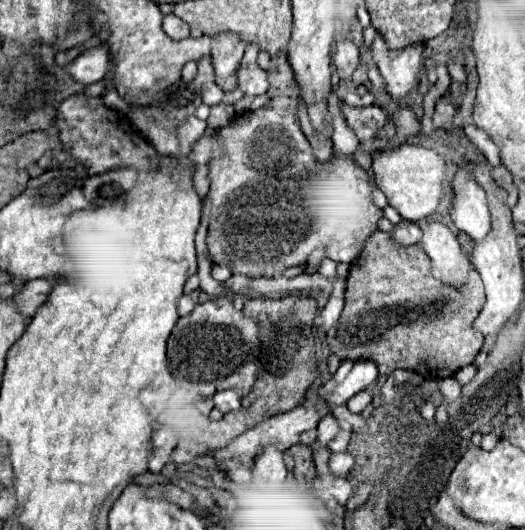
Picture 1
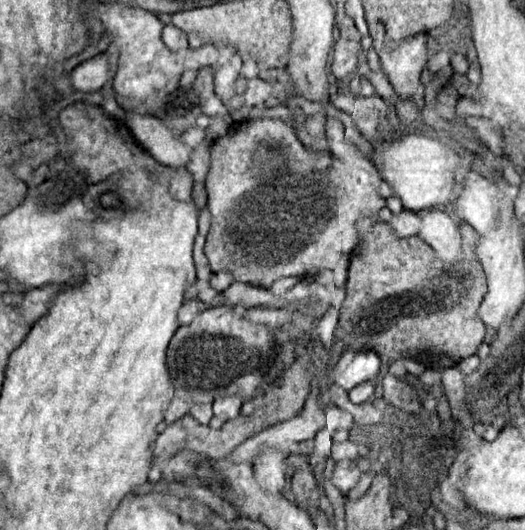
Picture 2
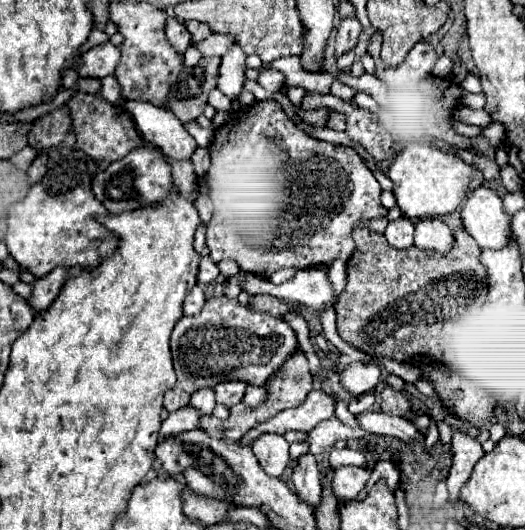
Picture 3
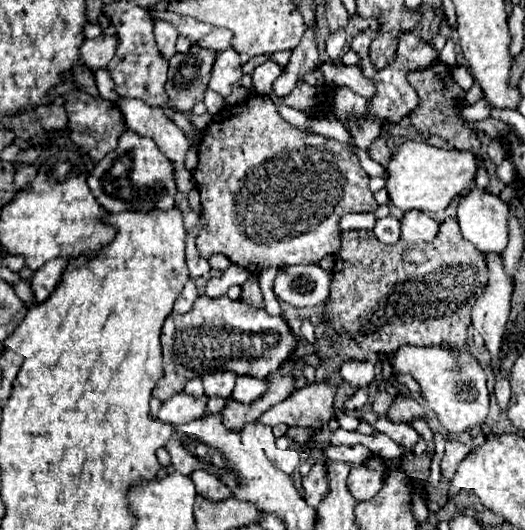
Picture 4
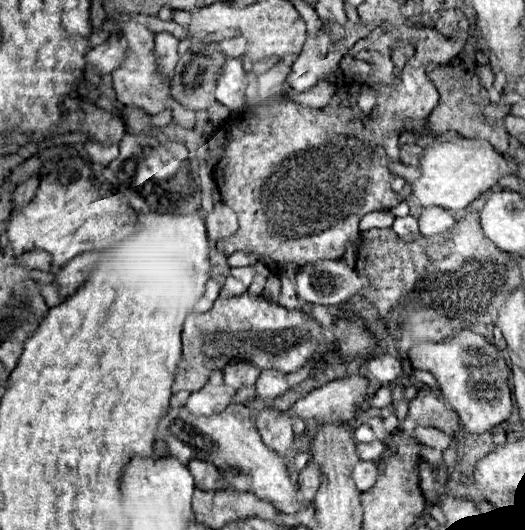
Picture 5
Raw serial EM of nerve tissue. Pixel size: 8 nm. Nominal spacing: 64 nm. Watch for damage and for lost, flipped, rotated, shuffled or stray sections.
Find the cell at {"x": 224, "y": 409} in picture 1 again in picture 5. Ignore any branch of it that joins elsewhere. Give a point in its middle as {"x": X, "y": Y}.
{"x": 238, "y": 375}

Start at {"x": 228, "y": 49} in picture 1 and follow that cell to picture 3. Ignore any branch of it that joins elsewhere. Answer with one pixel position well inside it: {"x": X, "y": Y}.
{"x": 231, "y": 77}

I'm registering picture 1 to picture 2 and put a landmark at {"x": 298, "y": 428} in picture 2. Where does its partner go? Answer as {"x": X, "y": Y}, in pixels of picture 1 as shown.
{"x": 300, "y": 418}

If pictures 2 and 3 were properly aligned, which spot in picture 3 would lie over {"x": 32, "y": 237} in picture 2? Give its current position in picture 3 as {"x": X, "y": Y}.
{"x": 34, "y": 227}

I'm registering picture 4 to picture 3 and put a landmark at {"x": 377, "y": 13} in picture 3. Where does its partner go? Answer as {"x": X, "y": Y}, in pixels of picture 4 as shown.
{"x": 366, "y": 10}

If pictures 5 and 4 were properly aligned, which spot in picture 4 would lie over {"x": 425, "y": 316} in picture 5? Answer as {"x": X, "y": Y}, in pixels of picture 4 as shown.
{"x": 405, "y": 318}

